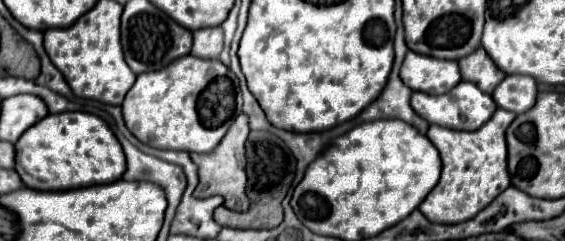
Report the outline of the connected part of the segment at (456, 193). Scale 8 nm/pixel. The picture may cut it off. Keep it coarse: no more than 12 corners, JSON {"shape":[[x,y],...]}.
{"shape":[[498,108],[474,132],[430,126],[440,182],[420,204],[430,222],[474,218],[510,186]]}

